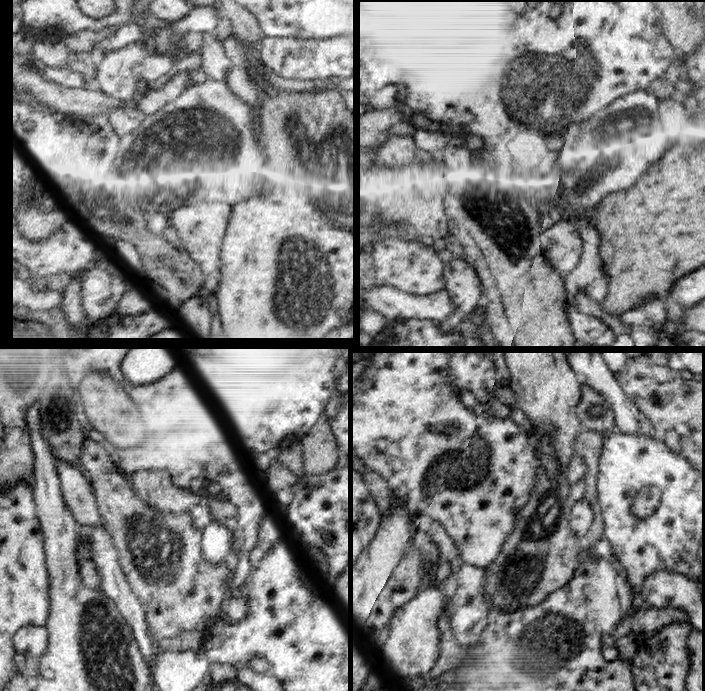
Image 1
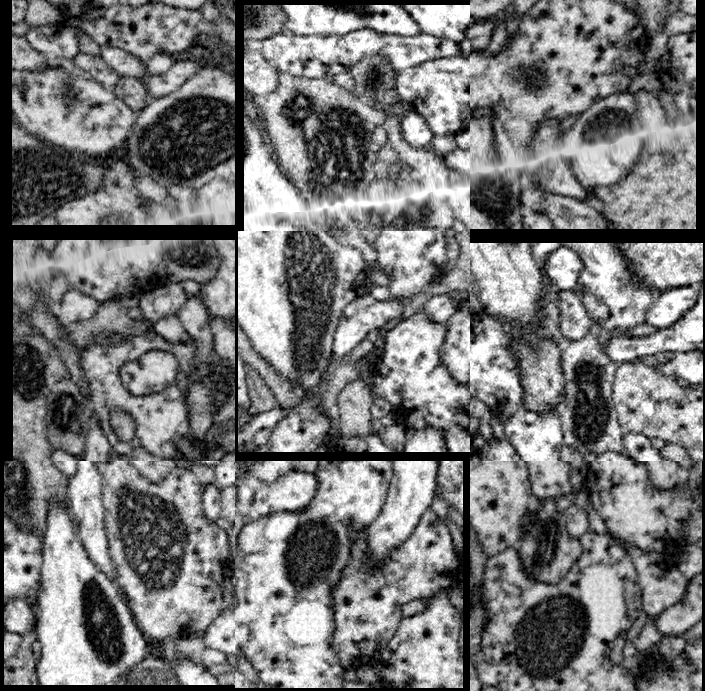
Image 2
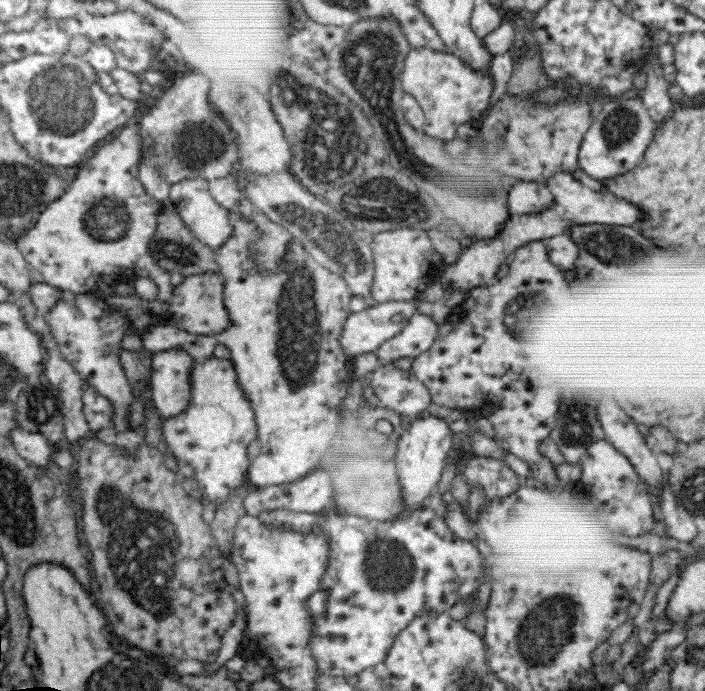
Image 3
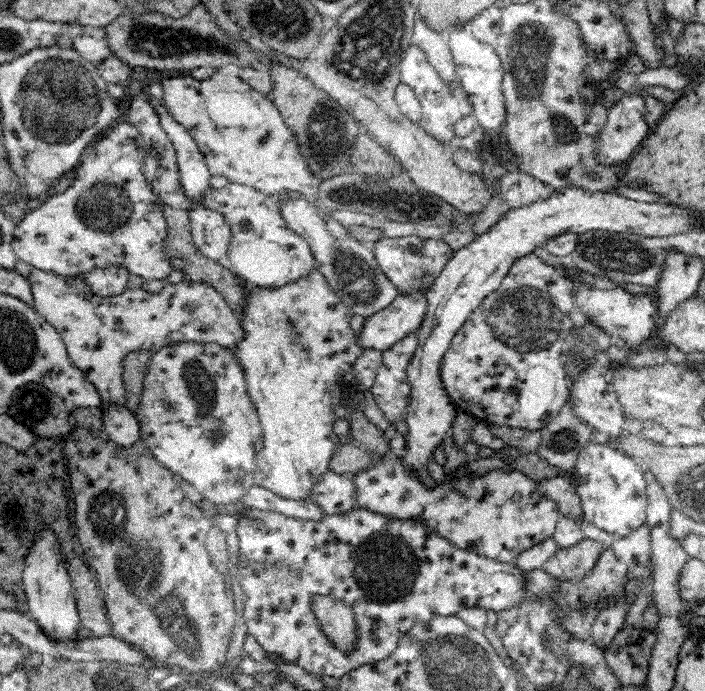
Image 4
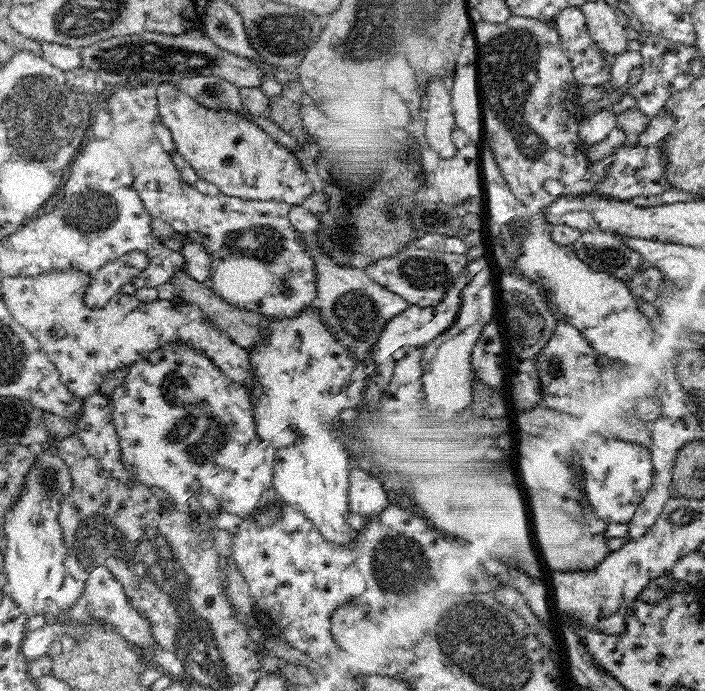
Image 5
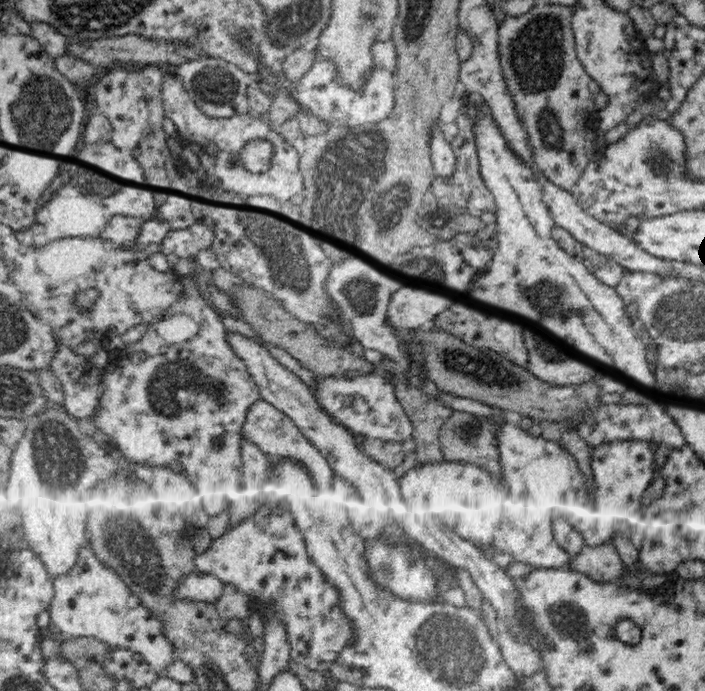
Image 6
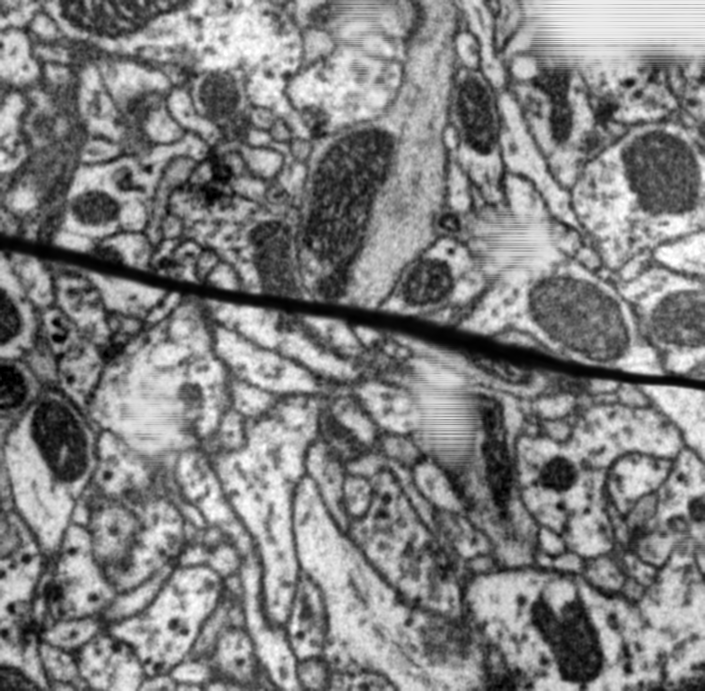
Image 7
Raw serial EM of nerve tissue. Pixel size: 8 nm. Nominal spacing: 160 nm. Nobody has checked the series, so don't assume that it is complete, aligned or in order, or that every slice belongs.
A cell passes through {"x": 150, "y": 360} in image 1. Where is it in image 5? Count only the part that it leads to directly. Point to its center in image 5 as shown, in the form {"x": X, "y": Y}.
{"x": 85, "y": 343}

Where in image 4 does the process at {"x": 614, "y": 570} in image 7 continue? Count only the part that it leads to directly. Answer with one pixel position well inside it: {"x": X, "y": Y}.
{"x": 574, "y": 563}

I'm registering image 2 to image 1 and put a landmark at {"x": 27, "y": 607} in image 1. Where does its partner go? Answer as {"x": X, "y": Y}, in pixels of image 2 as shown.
{"x": 30, "y": 591}

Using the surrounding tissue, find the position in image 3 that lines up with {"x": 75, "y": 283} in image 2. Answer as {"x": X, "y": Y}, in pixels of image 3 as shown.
{"x": 56, "y": 277}

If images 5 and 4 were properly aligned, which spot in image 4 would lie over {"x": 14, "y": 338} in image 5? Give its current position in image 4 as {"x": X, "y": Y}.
{"x": 28, "y": 323}

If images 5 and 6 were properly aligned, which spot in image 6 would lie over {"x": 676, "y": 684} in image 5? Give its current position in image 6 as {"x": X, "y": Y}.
{"x": 682, "y": 689}

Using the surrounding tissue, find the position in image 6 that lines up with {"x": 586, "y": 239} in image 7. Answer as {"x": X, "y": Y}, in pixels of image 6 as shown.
{"x": 579, "y": 231}

